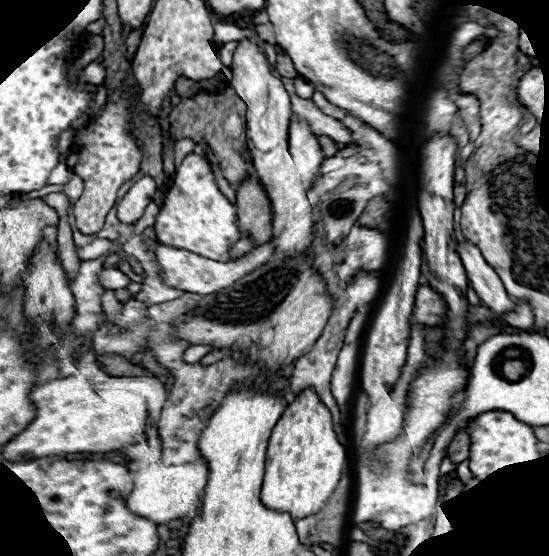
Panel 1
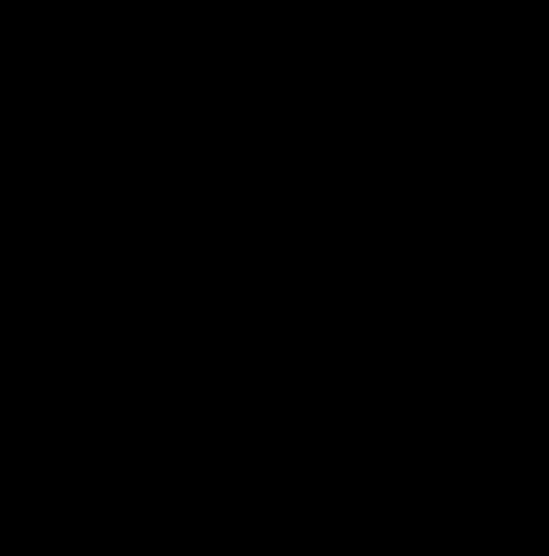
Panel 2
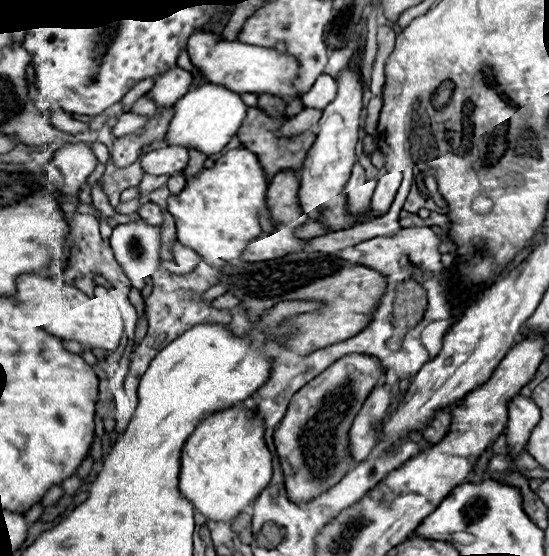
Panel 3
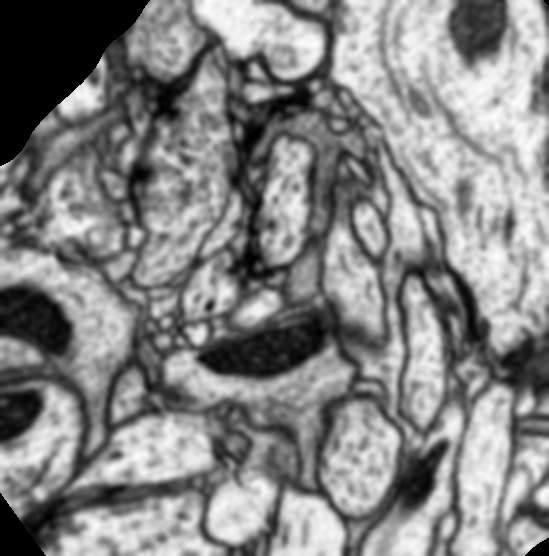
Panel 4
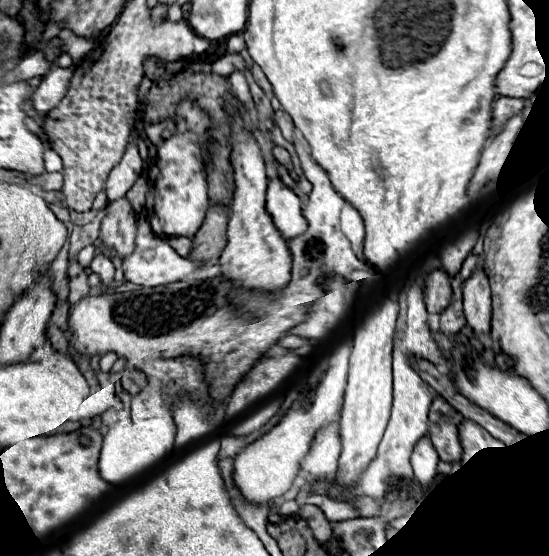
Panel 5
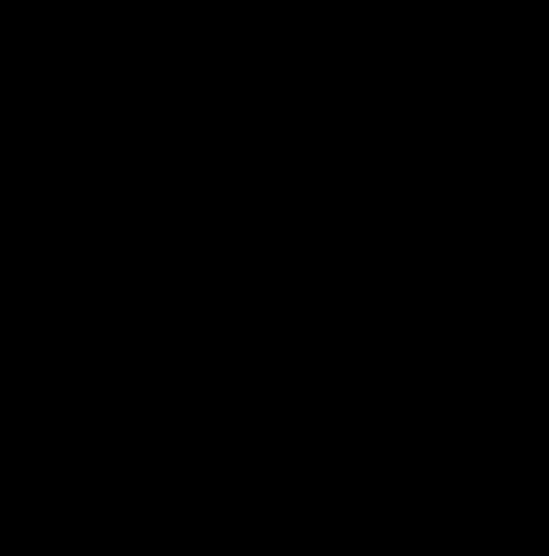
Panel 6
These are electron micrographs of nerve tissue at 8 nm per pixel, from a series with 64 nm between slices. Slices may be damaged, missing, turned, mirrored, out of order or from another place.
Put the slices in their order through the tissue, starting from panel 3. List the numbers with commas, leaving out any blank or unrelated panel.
3, 1, 5, 4

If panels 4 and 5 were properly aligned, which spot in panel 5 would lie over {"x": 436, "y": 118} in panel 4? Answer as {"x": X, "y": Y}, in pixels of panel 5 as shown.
{"x": 351, "y": 110}

